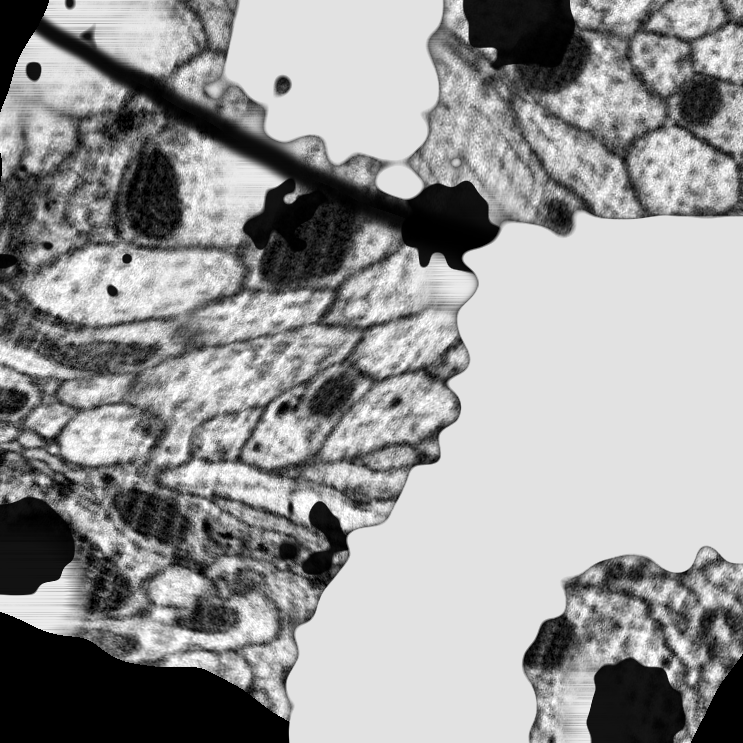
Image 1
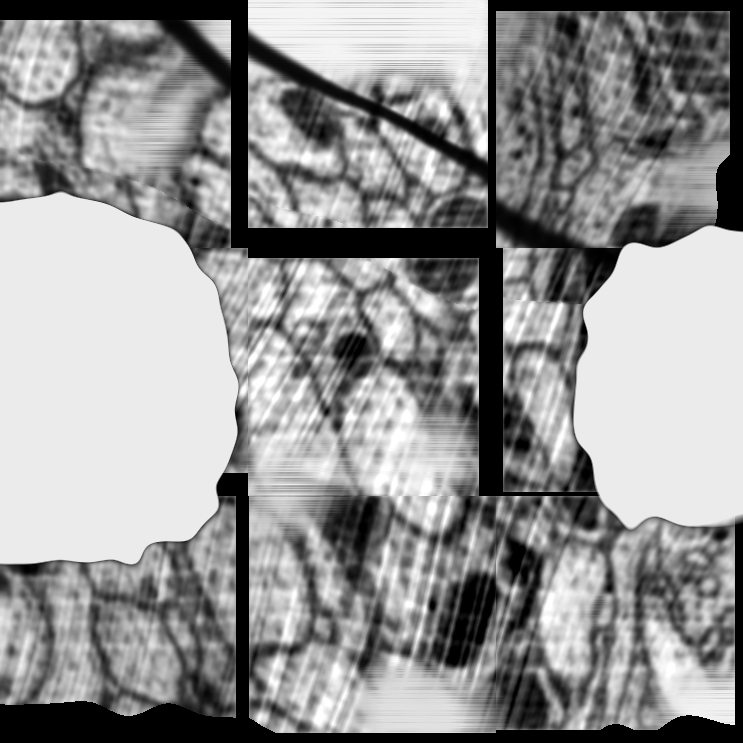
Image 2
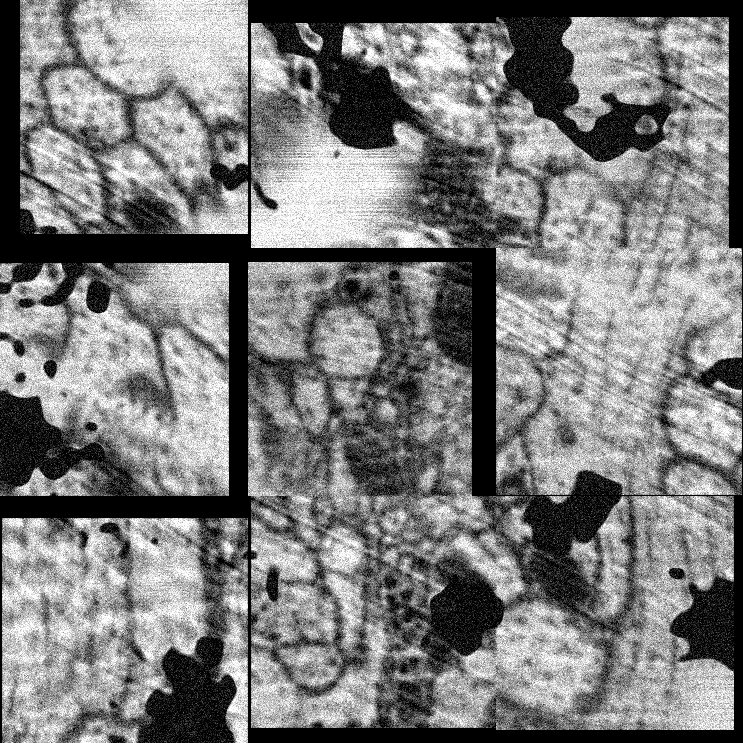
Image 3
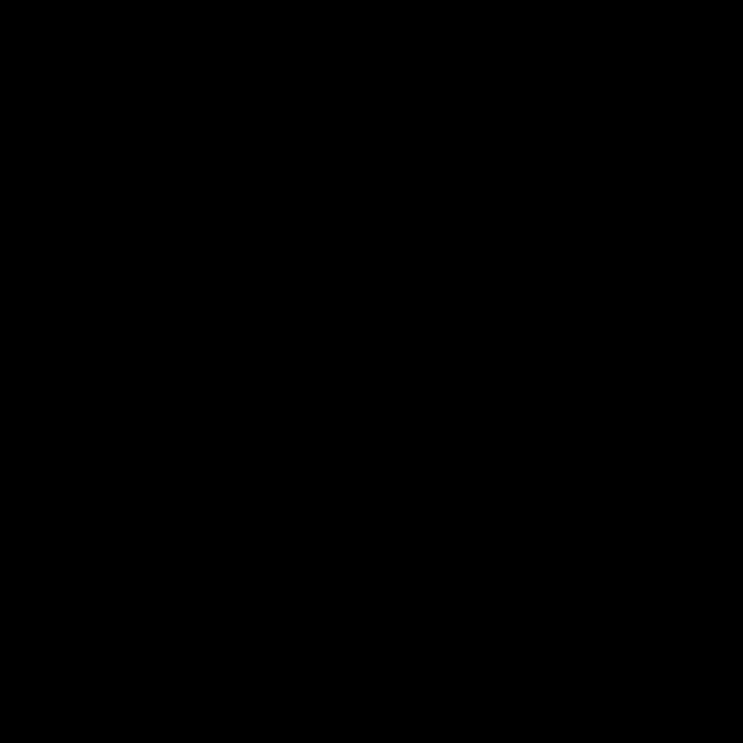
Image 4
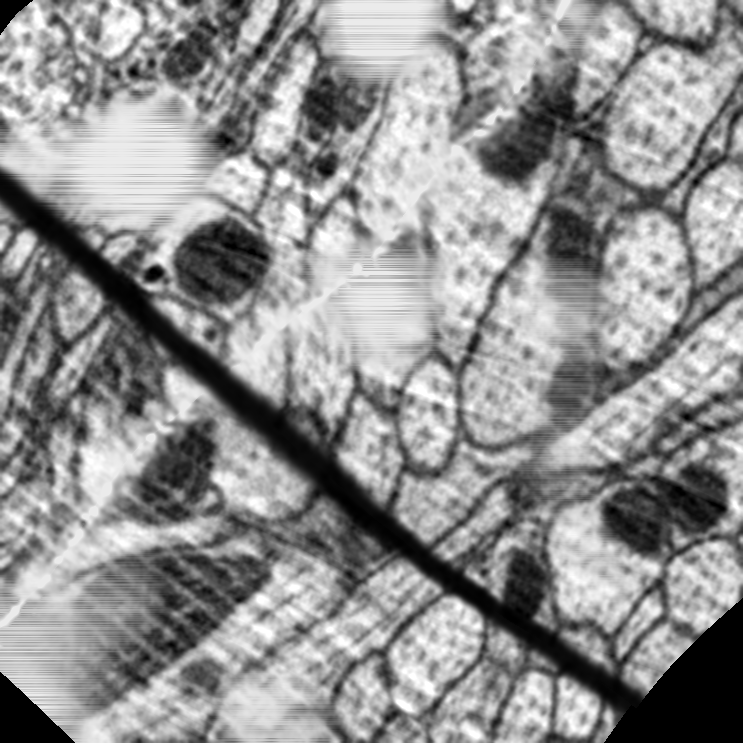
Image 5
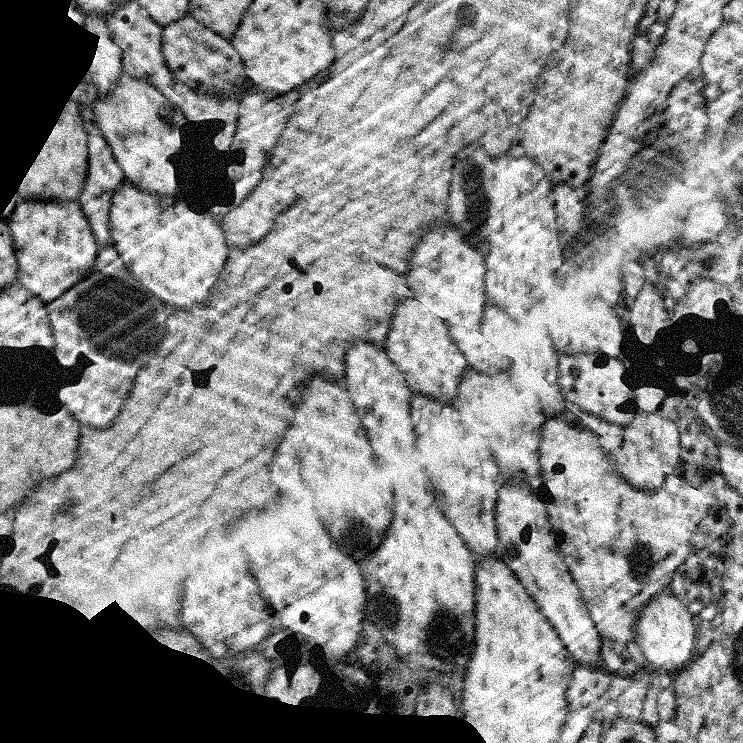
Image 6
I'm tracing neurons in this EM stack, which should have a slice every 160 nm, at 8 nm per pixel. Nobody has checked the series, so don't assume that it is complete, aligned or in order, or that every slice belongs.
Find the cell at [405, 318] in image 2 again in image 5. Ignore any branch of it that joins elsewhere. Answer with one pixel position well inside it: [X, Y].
[332, 237]

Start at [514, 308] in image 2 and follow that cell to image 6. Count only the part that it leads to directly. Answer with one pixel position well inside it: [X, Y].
[643, 469]

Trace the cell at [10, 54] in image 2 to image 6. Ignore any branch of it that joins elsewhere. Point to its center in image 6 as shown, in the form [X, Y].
[284, 43]

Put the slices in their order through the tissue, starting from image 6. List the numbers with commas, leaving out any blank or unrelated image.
6, 3, 1, 5, 2

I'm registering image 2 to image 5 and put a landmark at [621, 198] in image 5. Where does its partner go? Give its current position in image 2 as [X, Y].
[225, 517]

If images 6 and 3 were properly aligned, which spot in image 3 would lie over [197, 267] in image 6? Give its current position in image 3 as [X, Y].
[601, 673]

